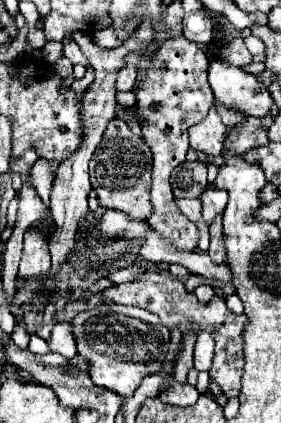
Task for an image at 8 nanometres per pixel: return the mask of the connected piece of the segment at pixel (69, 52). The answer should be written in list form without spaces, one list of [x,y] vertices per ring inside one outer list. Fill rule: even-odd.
[[[64,38],[64,56],[72,62],[72,64],[82,64],[82,66],[90,66],[88,58],[82,54],[80,46],[72,40],[72,38]]]

